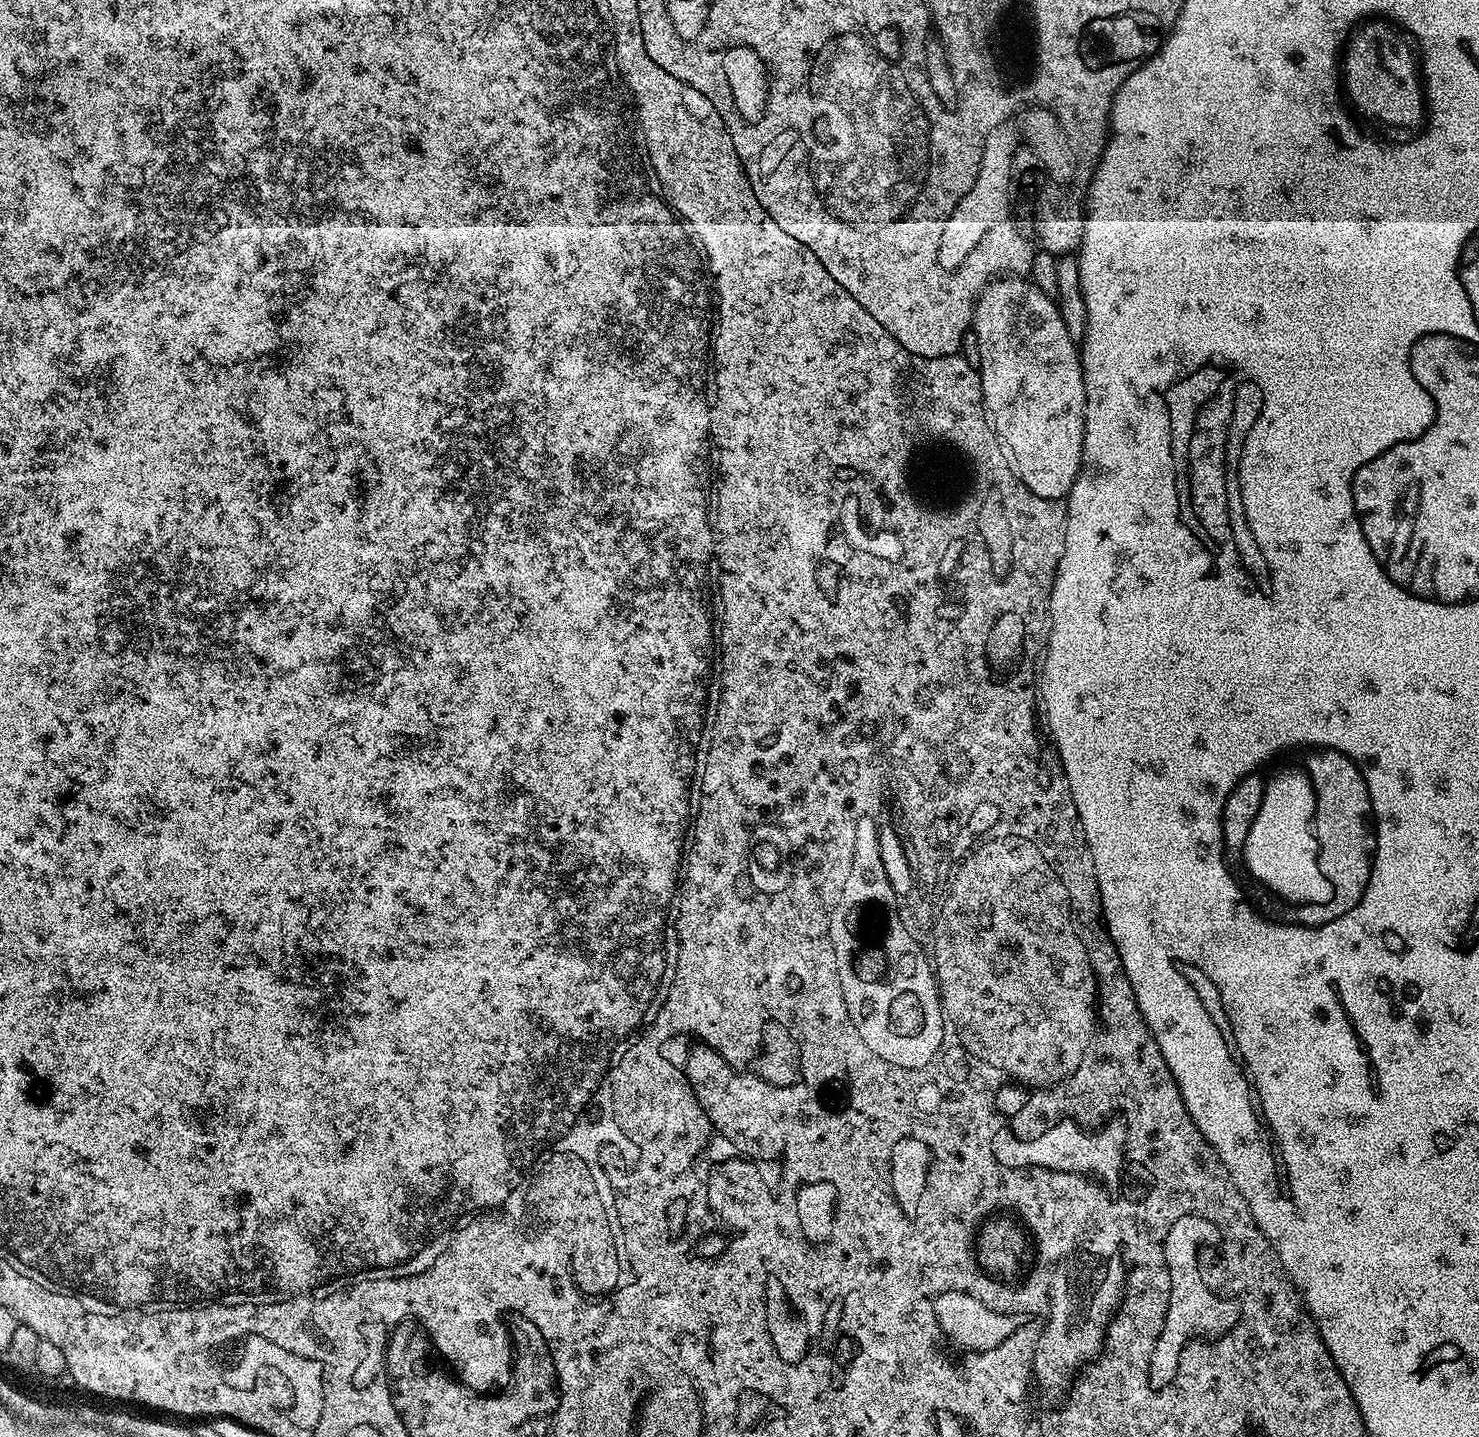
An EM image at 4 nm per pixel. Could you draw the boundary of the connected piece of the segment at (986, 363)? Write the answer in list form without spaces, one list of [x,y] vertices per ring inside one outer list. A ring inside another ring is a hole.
[[[997,278],[984,289],[980,299],[976,301],[976,313],[972,316],[971,331],[976,332],[976,352],[980,355],[978,371],[982,382],[984,395],[984,409],[988,411],[988,418],[1000,437],[1000,443],[1010,453],[1014,461],[1016,475],[1038,498],[1063,501],[1074,486],[1076,476],[1080,473],[1082,462],[1082,446],[1084,445],[1084,411],[1086,410],[1086,390],[1084,389],[1084,371],[1080,365],[1080,350],[1077,341],[1066,331],[1062,323],[1062,314],[1057,310],[1053,297],[1042,294],[1038,286],[1028,278]]]

